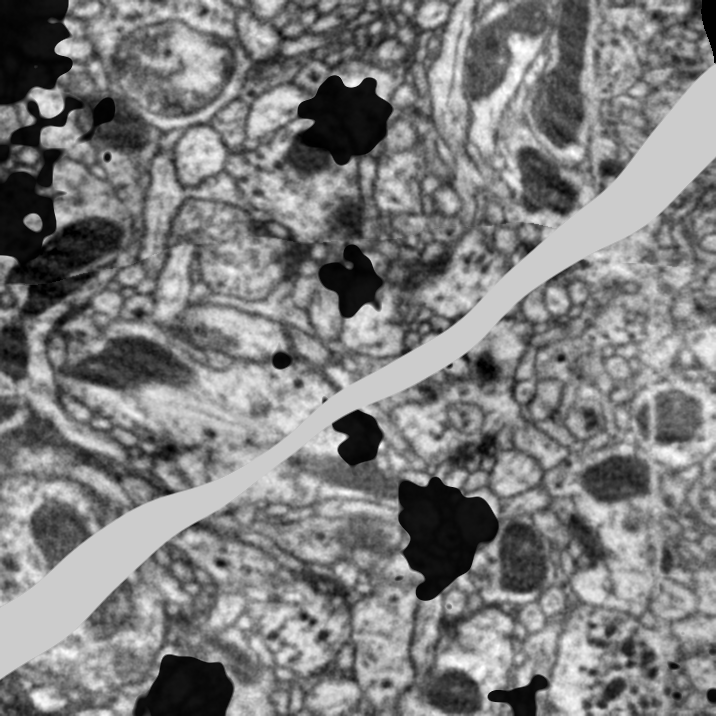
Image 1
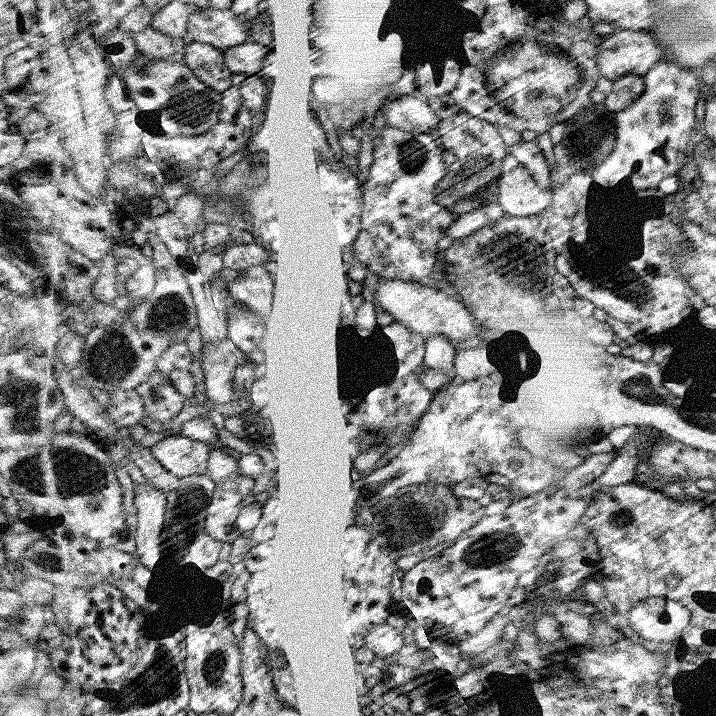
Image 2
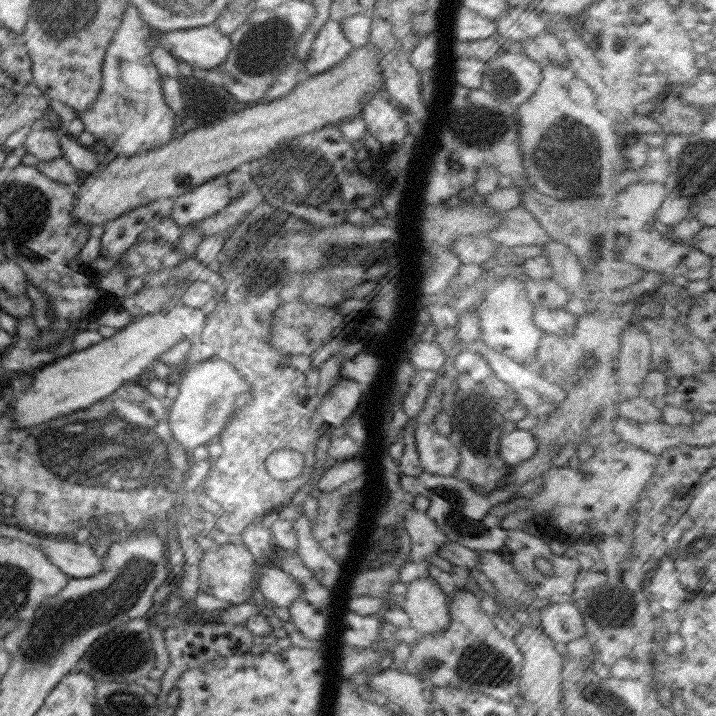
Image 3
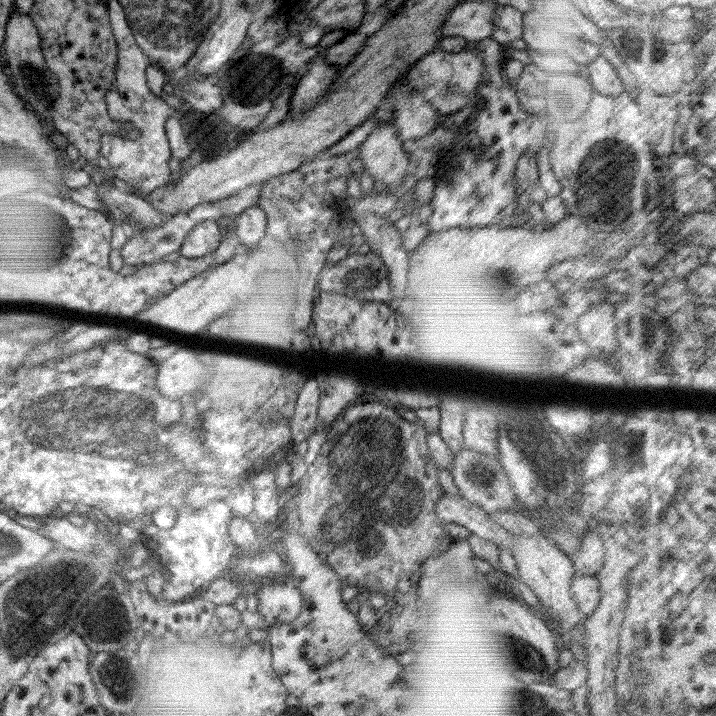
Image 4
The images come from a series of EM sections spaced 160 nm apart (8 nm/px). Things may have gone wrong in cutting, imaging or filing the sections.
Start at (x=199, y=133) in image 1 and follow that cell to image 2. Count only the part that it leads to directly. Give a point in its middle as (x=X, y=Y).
(x=518, y=195)

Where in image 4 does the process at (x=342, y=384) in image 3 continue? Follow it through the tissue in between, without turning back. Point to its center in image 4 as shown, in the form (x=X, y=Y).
(x=337, y=387)

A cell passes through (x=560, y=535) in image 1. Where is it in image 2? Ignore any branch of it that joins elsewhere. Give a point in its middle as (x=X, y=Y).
(x=151, y=505)

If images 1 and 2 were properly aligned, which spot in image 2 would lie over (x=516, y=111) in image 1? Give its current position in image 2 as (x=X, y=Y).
(x=164, y=150)

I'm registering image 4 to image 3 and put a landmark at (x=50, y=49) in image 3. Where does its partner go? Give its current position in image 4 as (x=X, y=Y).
(x=50, y=79)

